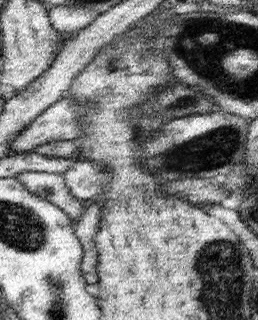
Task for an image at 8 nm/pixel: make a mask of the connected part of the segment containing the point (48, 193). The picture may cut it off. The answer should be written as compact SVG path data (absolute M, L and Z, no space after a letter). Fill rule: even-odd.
M28 170L19 173L16 178L34 195L47 199L65 211L73 221L77 221L86 208L87 204L72 195L63 174Z

